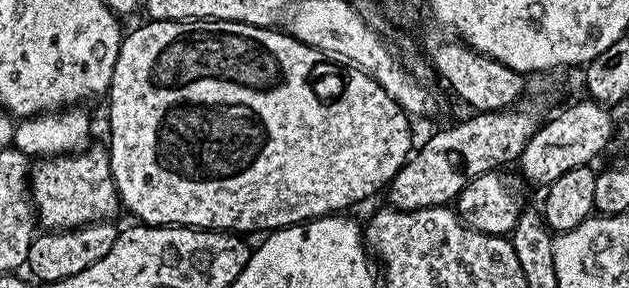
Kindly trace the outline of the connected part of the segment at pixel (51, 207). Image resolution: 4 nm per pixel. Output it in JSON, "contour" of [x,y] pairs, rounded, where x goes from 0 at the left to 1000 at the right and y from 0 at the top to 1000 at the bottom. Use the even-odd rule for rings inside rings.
{"contour":[[[148,503],[111,535],[72,545],[49,580],[48,684],[56,753],[65,788],[78,802],[119,799],[145,771],[169,771],[192,740],[191,674],[178,622],[178,569],[164,503]]]}

